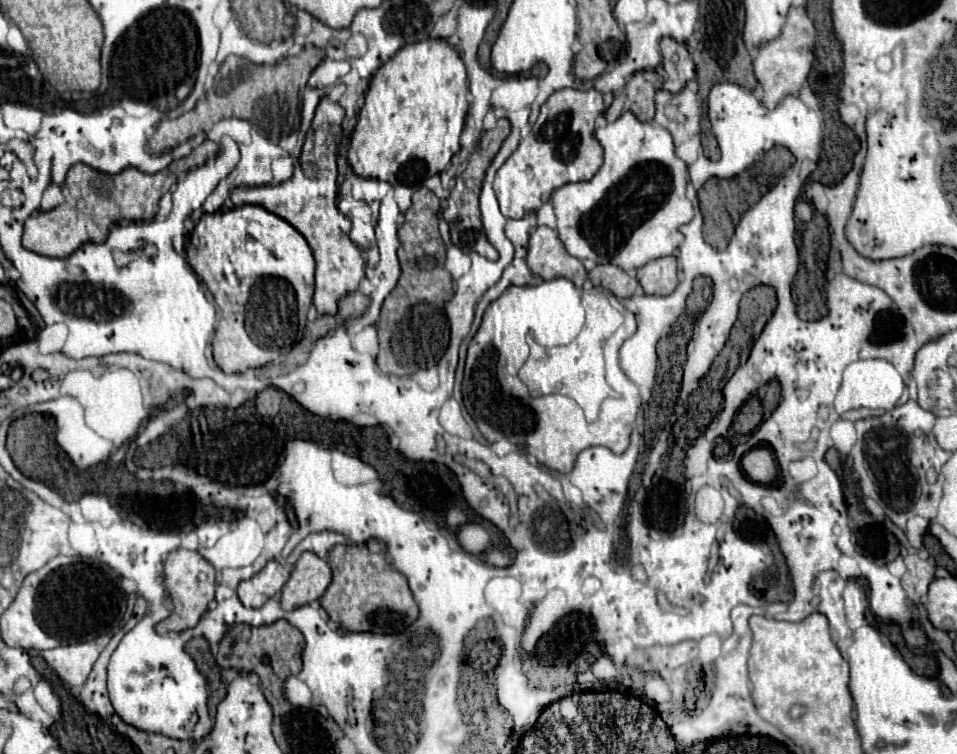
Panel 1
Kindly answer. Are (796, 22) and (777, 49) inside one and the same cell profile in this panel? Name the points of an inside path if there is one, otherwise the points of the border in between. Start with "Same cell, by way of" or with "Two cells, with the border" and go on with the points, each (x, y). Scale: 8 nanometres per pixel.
Same cell, by way of (791, 39)

